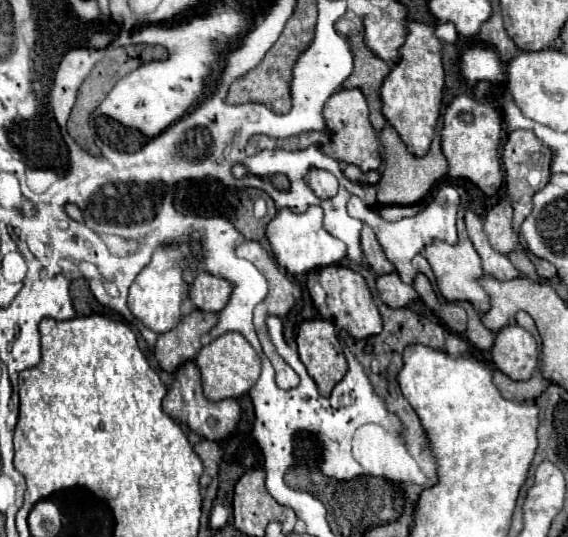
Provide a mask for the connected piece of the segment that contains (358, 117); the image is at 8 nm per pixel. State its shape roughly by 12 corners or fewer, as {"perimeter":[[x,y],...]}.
{"perimeter":[[359,89],[323,109],[331,143],[321,151],[363,171],[379,169],[379,141]]}

